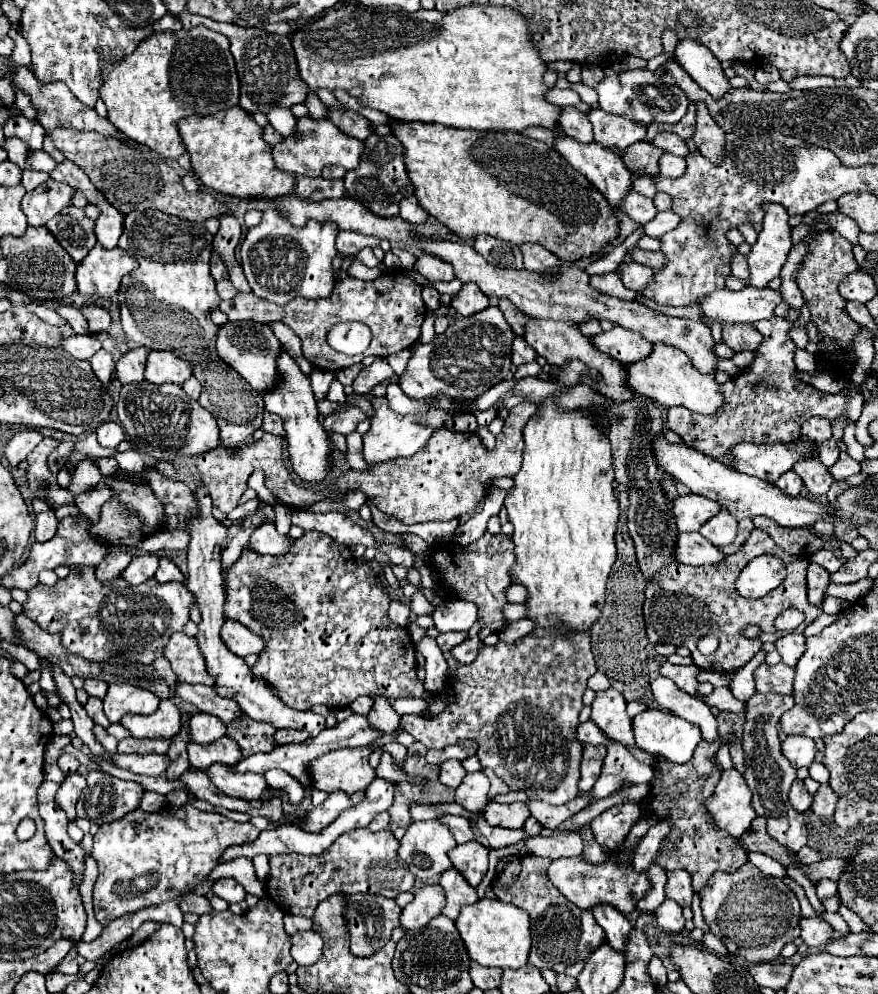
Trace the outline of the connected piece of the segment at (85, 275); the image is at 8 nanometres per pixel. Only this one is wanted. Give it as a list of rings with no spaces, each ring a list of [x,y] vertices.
[[[95,245],[77,265],[77,289],[89,299],[109,299],[117,293],[121,277],[133,269],[137,269],[137,259],[129,253]]]

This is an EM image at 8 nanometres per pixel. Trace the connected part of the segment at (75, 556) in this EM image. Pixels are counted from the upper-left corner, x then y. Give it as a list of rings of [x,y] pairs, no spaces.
[[[77,515],[77,517],[65,517],[61,523],[59,523],[59,529],[55,533],[53,539],[49,539],[47,543],[33,543],[31,545],[31,553],[27,557],[27,561],[15,569],[11,569],[3,579],[1,579],[1,585],[7,587],[7,589],[13,589],[13,587],[19,587],[23,591],[27,589],[33,589],[33,585],[39,583],[39,571],[43,569],[55,569],[59,565],[99,565],[107,555],[109,555],[109,545],[95,539],[91,535],[91,519],[83,517],[83,515]]]

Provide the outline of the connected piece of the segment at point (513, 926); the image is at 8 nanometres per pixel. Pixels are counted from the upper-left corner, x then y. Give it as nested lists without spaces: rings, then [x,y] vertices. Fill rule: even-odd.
[[[481,899],[461,909],[455,927],[465,943],[469,957],[479,965],[519,969],[527,963],[531,949],[531,931],[529,931],[529,915],[523,909],[495,899]]]

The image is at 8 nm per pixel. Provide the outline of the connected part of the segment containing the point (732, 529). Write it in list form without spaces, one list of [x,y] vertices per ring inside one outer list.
[[[721,509],[713,519],[709,519],[701,527],[701,535],[707,537],[717,547],[727,545],[737,535],[737,519],[727,509]]]

